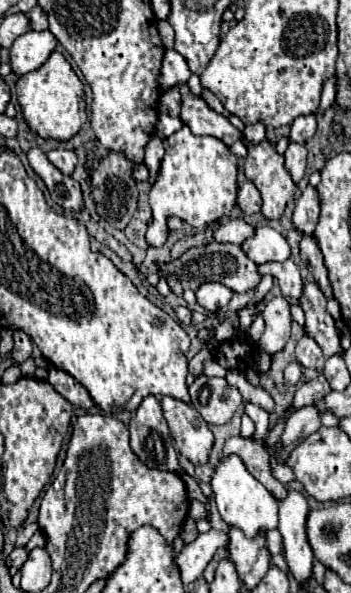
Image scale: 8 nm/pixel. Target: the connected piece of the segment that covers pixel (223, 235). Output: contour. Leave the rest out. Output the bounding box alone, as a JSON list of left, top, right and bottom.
[213,219,253,245]

